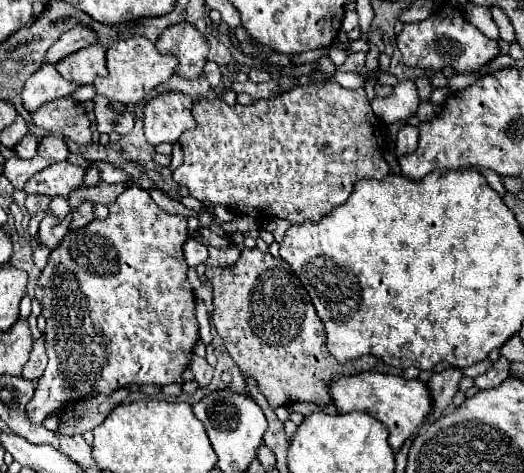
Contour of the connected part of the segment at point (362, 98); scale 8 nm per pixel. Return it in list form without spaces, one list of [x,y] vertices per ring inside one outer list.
[[[328,80],[314,82],[304,88],[256,100],[250,106],[228,106],[222,98],[198,100],[192,106],[196,130],[180,136],[178,144],[184,152],[184,162],[172,172],[172,180],[190,190],[190,196],[202,204],[224,206],[236,214],[276,216],[290,224],[318,222],[334,208],[342,206],[360,178],[382,180],[390,168],[382,156],[382,122],[372,112],[364,88],[346,90]]]

